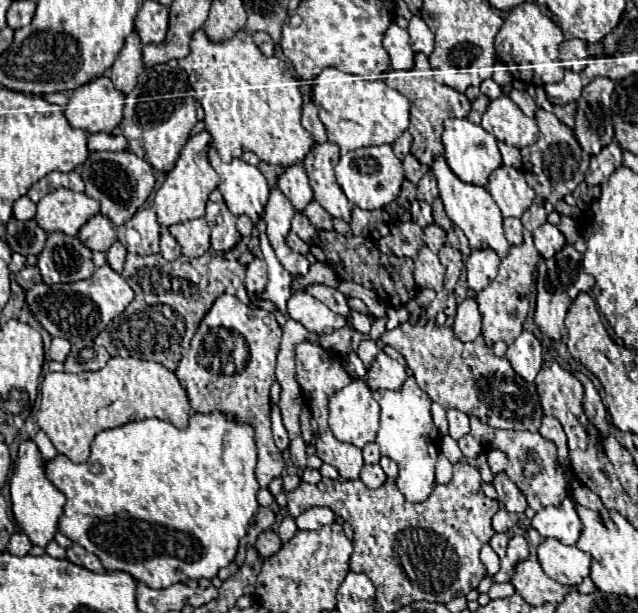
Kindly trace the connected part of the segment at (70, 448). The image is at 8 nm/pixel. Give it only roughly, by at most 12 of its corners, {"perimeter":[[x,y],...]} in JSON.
{"perimeter":[[154,361],[48,373],[38,425],[86,463],[94,437],[156,417],[186,429],[190,401]]}

